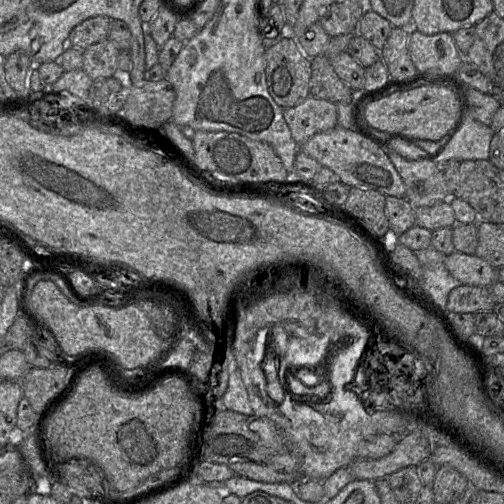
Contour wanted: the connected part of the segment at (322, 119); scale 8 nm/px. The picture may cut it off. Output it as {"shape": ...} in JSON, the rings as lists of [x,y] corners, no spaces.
{"shape":[[[311,95],[301,104],[284,109],[283,116],[298,145],[337,125],[336,104]]]}

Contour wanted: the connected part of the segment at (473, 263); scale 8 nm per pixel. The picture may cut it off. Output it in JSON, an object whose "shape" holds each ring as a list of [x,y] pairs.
{"shape":[[[454,251],[446,255],[444,265],[461,284],[490,287],[497,281],[497,269],[476,255]]]}

